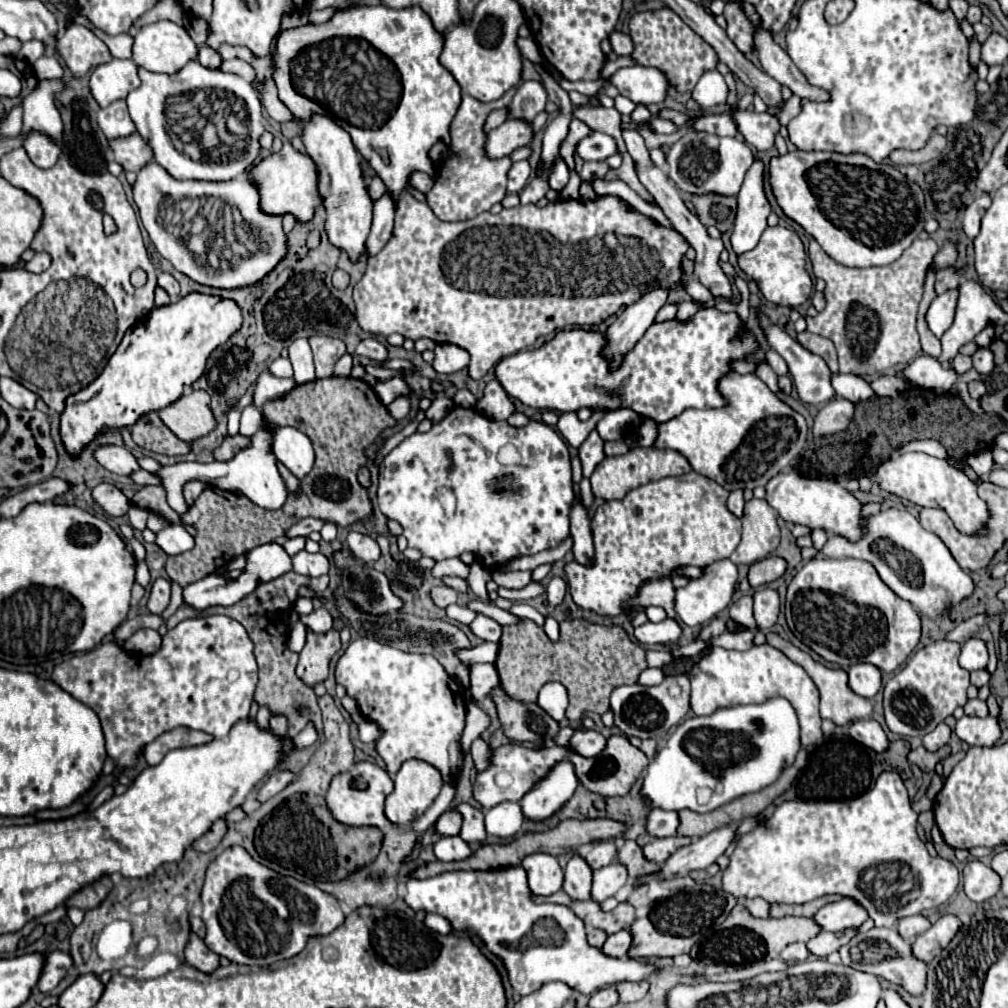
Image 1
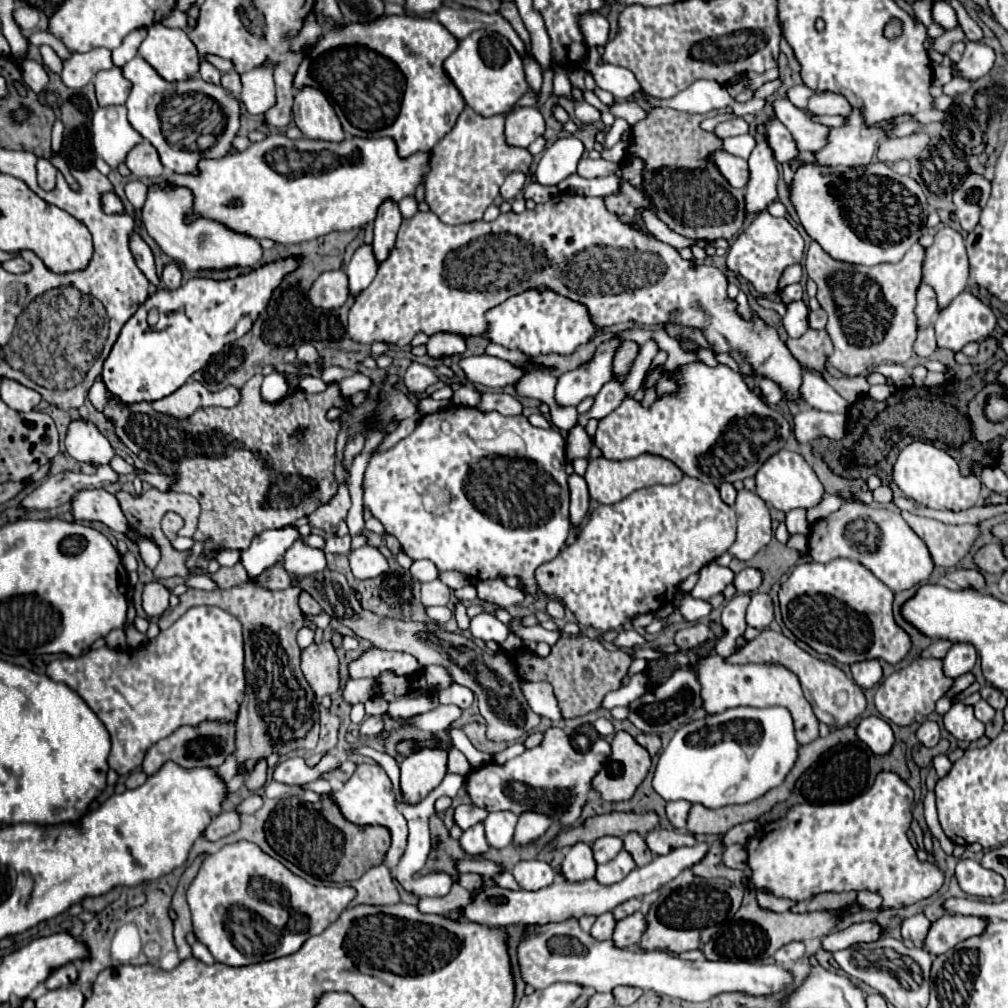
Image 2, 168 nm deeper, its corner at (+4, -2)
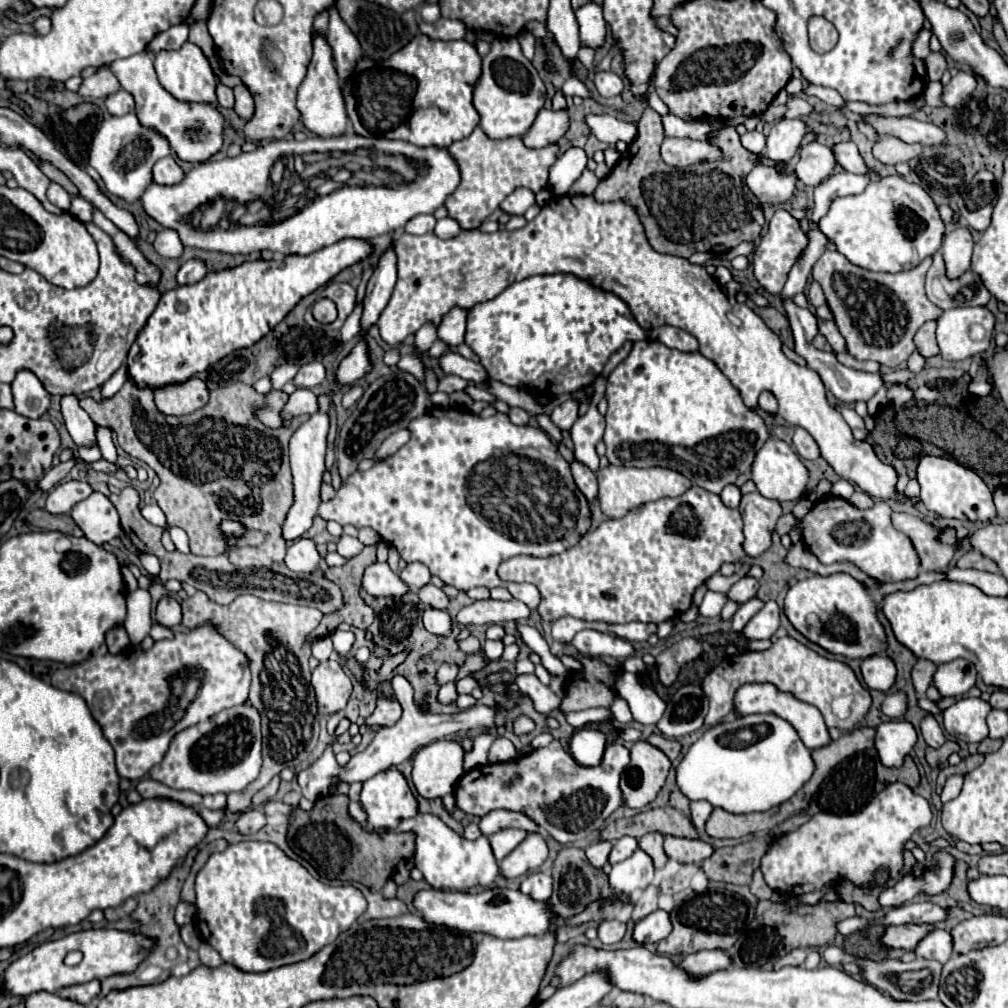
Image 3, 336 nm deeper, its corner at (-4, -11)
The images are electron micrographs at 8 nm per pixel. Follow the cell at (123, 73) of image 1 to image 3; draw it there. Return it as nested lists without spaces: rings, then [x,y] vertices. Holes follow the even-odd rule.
[[[120,90],[106,98],[106,108],[112,116],[124,116],[128,112],[134,112],[134,98],[126,90]]]

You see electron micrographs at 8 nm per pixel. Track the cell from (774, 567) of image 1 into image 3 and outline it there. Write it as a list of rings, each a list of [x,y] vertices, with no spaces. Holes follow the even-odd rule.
[[[746,576],[746,578],[738,580],[738,582],[730,588],[728,598],[734,600],[736,604],[744,604],[744,602],[748,602],[750,598],[754,598],[756,592],[758,592],[758,580]]]

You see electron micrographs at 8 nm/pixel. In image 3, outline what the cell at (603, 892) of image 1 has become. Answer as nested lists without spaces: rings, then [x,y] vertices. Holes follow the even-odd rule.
[[[638,848],[638,852],[634,852],[634,856],[614,864],[612,872],[608,876],[610,876],[610,884],[614,890],[626,892],[626,894],[638,894],[648,884],[652,884],[654,864],[652,864],[650,856],[646,856],[646,852],[642,852]]]

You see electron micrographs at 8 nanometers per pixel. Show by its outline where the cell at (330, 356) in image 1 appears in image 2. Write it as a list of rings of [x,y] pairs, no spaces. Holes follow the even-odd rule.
[[[302,343],[302,347],[298,347],[298,361],[304,361],[304,363],[320,363],[320,353],[316,351],[314,345]]]

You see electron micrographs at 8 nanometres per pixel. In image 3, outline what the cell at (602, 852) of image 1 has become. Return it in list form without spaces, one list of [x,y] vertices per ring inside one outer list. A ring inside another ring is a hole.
[[[624,836],[624,838],[614,840],[614,848],[610,852],[610,864],[616,864],[616,862],[630,858],[636,852],[636,848],[638,848],[638,840],[632,836]]]

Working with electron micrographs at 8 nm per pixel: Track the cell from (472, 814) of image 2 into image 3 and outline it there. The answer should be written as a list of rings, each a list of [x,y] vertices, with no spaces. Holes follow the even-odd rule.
[[[494,810],[486,816],[480,818],[480,830],[484,836],[490,836],[490,834],[496,834],[500,830],[506,830],[506,828],[520,828],[528,834],[532,832],[540,832],[538,824],[534,824],[534,820],[530,820],[526,814],[522,812],[512,812],[512,810]]]

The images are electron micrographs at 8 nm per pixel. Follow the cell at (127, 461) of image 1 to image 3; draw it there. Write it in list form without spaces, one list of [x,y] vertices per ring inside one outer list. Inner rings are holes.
[[[74,394],[62,396],[60,406],[62,406],[64,424],[66,424],[72,440],[74,440],[74,444],[76,446],[92,446],[92,444],[96,444],[96,424],[80,408],[78,398]]]

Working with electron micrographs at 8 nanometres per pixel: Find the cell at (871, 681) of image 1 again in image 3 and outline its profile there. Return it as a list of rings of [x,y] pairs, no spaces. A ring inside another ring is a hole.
[[[874,654],[862,660],[862,676],[870,688],[888,692],[896,680],[896,666],[886,654]]]

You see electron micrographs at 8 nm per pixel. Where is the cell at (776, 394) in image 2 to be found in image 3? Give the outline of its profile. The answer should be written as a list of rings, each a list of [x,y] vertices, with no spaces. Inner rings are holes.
[[[762,392],[758,404],[760,404],[760,408],[762,408],[764,412],[776,412],[776,410],[778,410],[778,402],[776,402],[776,398],[774,398],[772,392]]]

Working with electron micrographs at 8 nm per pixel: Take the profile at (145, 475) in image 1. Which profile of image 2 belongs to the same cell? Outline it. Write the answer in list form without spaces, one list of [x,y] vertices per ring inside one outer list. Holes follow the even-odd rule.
[[[98,467],[96,475],[84,475],[84,473],[58,473],[48,479],[44,479],[40,485],[36,485],[20,503],[26,511],[36,509],[54,509],[58,505],[68,503],[78,491],[84,489],[96,489],[106,487],[110,483],[116,483],[120,475],[112,467]]]

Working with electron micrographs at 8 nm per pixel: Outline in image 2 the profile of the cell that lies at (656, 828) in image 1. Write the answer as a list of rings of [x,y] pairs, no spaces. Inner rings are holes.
[[[686,801],[666,803],[666,817],[668,817],[668,821],[670,821],[670,825],[674,829],[682,829],[684,831],[688,809],[690,809],[690,803],[686,803]]]

